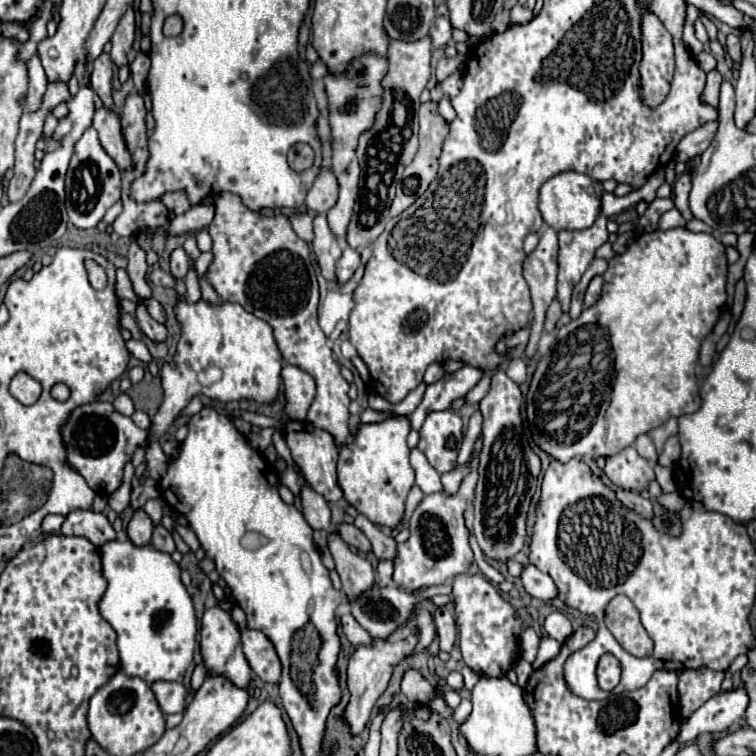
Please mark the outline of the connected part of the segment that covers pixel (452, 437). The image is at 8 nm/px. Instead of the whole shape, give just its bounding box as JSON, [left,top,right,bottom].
[419,411,463,475]

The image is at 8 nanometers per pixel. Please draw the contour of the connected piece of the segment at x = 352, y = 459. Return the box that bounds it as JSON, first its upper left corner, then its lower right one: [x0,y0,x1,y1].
[337,415,415,527]

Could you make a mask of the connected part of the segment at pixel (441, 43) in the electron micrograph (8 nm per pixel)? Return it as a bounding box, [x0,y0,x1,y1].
[429,17,453,49]

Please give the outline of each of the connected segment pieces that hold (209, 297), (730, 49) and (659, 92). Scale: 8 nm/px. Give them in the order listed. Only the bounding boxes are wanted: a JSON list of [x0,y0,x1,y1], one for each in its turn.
[[201,273,219,303],[725,35,741,63],[641,11,675,107]]

